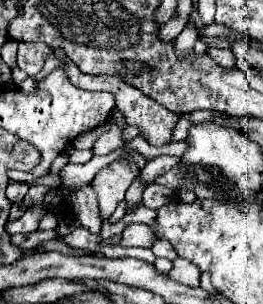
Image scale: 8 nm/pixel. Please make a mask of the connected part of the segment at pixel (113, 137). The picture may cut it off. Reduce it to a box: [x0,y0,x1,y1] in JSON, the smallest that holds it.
[93,126,123,154]

